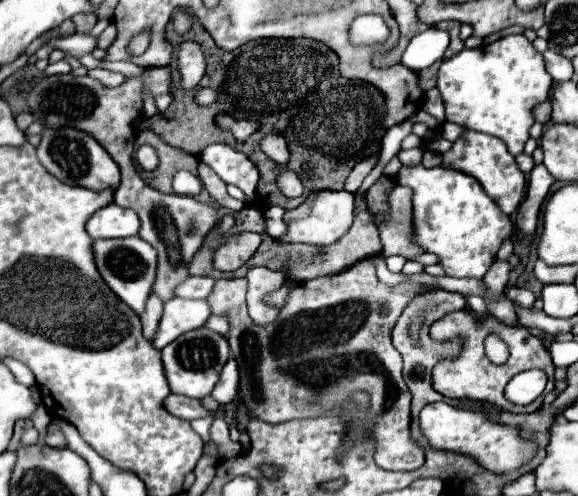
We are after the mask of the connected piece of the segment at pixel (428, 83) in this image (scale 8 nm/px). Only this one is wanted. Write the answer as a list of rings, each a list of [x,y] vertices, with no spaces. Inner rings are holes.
[[[437,61],[437,63],[433,63],[431,67],[427,67],[427,69],[423,69],[423,71],[417,73],[417,75],[419,75],[419,87],[421,87],[423,91],[429,91],[429,89],[433,89],[433,87],[437,85],[439,65],[441,65],[441,61]]]

